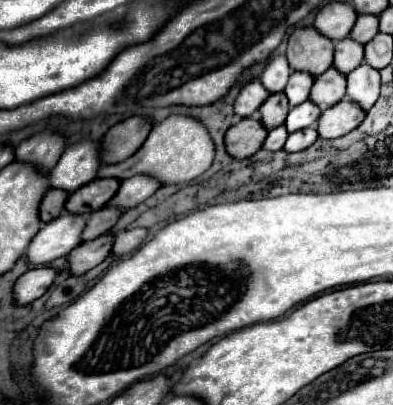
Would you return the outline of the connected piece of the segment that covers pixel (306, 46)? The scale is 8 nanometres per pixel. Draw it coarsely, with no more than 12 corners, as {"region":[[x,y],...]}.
{"region":[[315,28],[287,42],[291,70],[317,78],[333,66],[333,42]]}

